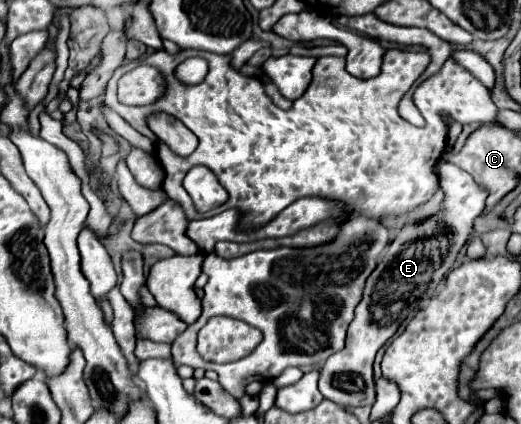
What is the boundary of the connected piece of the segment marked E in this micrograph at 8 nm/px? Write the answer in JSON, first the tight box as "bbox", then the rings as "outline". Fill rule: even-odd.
{"bbox":[319,162,487,406],"outline":[[[441,162],[439,176],[441,190],[445,192],[443,212],[421,224],[405,226],[383,250],[377,268],[367,278],[363,300],[355,308],[355,318],[349,324],[345,348],[329,356],[321,368],[319,390],[327,400],[333,400],[341,406],[367,406],[375,402],[373,360],[377,350],[397,332],[399,324],[409,316],[409,312],[417,308],[421,296],[433,282],[433,274],[447,274],[455,254],[471,232],[473,218],[483,212],[487,188],[477,184],[471,174],[463,172],[455,164]],[[339,374],[359,374],[363,378],[339,378]]]}

